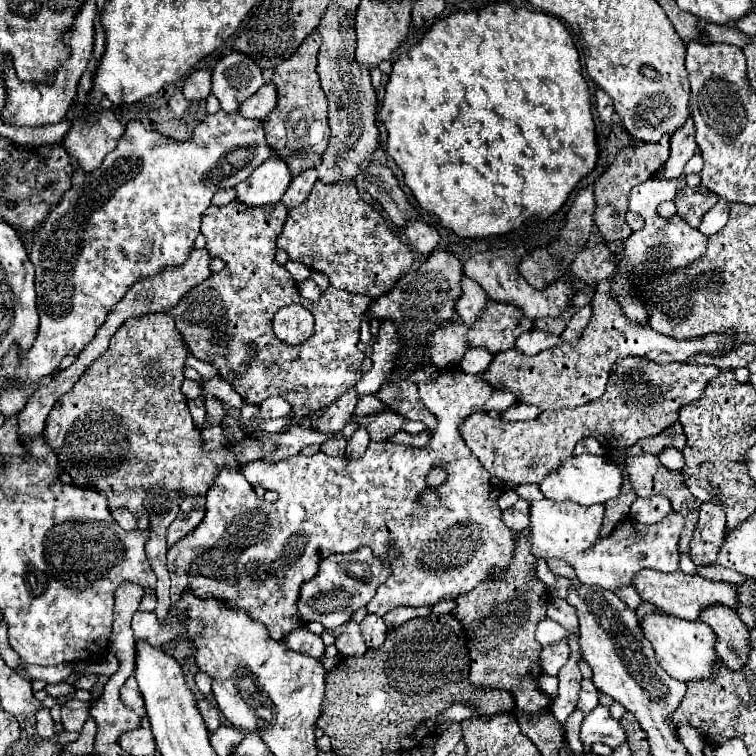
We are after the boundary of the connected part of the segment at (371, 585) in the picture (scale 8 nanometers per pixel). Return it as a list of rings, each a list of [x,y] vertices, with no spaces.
[[[362,546],[354,552],[348,554],[332,554],[320,562],[318,574],[312,580],[306,580],[300,590],[298,598],[298,618],[308,624],[308,622],[320,622],[324,628],[334,630],[342,624],[346,624],[358,608],[366,606],[380,584],[384,584],[390,576],[390,564],[376,558],[368,546]]]

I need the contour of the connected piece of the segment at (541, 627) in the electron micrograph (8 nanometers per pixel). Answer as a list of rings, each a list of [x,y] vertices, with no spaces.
[[[544,618],[536,628],[536,640],[540,646],[554,646],[558,642],[568,642],[572,636],[580,638],[580,632],[570,632],[550,618]]]

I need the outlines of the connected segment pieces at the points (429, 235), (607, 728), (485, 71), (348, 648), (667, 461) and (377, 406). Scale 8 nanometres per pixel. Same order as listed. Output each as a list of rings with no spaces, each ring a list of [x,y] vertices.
[[[416,220],[416,222],[410,222],[406,228],[404,228],[404,234],[406,238],[412,242],[412,246],[416,248],[416,252],[424,258],[428,258],[432,254],[432,250],[436,250],[438,242],[440,242],[440,234],[434,226],[428,226],[426,222],[422,220]]]
[[[596,706],[582,722],[580,740],[586,744],[602,742],[610,748],[618,748],[626,742],[626,730],[620,720],[612,718],[606,706]]]
[[[492,2],[480,10],[454,10],[446,18],[436,20],[422,36],[422,40],[406,54],[400,54],[398,60],[392,64],[392,72],[386,84],[384,102],[380,108],[380,120],[388,132],[386,150],[404,172],[404,182],[414,194],[420,208],[428,210],[438,218],[444,228],[454,230],[454,234],[462,238],[484,238],[490,234],[506,234],[514,228],[520,228],[526,220],[534,216],[548,218],[552,216],[576,188],[576,184],[594,170],[596,166],[596,132],[594,120],[590,110],[590,92],[586,80],[582,76],[580,54],[572,42],[570,32],[566,26],[550,14],[538,10],[516,8],[508,2]]]
[[[350,620],[344,628],[344,632],[340,636],[336,636],[336,648],[340,650],[342,656],[362,656],[366,652],[358,624],[354,620]]]
[[[666,448],[666,450],[660,452],[660,462],[662,462],[666,468],[670,468],[670,470],[682,470],[682,466],[684,466],[684,456],[682,456],[682,452],[676,450],[676,448]]]
[[[358,396],[358,404],[356,404],[356,416],[368,416],[368,414],[378,414],[382,412],[384,404],[376,398],[376,396]]]

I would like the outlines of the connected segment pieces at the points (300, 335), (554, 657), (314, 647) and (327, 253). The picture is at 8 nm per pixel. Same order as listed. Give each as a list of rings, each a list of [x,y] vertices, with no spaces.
[[[284,306],[274,316],[274,334],[286,344],[302,344],[314,334],[314,316],[304,306]]]
[[[558,644],[554,648],[544,648],[540,654],[540,666],[542,666],[542,674],[546,676],[556,676],[560,672],[560,668],[566,664],[568,660],[568,644]]]
[[[306,626],[292,630],[290,636],[282,638],[280,642],[288,650],[296,650],[296,652],[302,652],[302,654],[308,654],[308,656],[314,656],[314,658],[322,658],[322,654],[324,654],[322,638],[316,636],[316,634],[312,634]]]
[[[316,182],[308,200],[288,212],[282,234],[276,240],[276,246],[286,250],[290,260],[302,262],[308,268],[326,274],[332,286],[344,288],[348,292],[356,290],[370,298],[380,298],[382,294],[390,292],[390,288],[394,288],[394,284],[404,276],[404,272],[414,262],[414,252],[404,242],[400,242],[400,238],[390,230],[380,212],[376,212],[370,204],[366,204],[360,198],[352,182],[338,182],[330,186]]]

